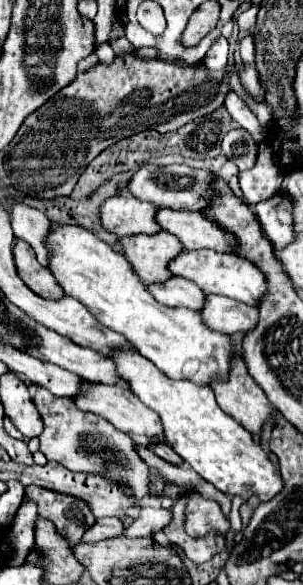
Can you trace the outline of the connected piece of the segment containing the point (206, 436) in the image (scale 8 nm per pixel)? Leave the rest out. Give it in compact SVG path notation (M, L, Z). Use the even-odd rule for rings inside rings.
M134 350L116 352L112 356L120 378L124 378L130 390L154 412L158 412L168 446L180 454L206 482L214 484L228 496L242 496L248 502L250 496L258 496L260 502L270 502L284 488L278 464L270 460L270 454L252 440L252 434L244 430L232 416L228 416L216 402L212 388L196 386L190 380L172 380L142 354Z

